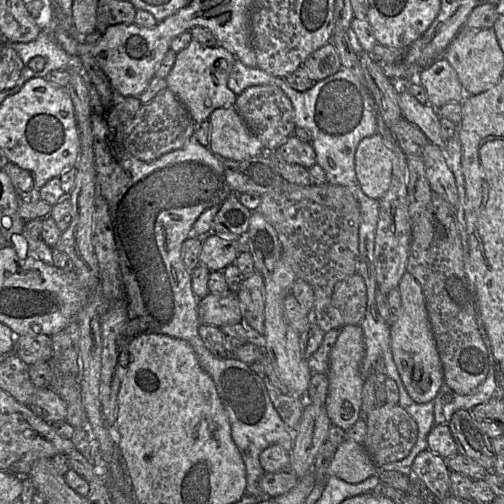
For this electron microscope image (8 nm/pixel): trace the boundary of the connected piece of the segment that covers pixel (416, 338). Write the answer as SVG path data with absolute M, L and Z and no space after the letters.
M405 272L398 289L401 295L401 308L390 328L392 356L412 400L420 404L427 403L433 401L444 383L443 366L420 284L410 273Z

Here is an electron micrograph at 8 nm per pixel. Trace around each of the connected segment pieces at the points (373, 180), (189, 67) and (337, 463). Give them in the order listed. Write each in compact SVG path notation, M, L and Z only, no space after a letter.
M378 133L363 138L355 152L355 172L363 192L379 200L392 175L392 152Z
M195 39L177 53L173 68L165 80L196 124L209 119L215 109L235 104L237 95L227 85L235 60L235 56L225 47L202 46Z
M346 439L336 448L327 469L327 478L336 476L348 483L359 483L378 473L379 467L373 462L365 447Z

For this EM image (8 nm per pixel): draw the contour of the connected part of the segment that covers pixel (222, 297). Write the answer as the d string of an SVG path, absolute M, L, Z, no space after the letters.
M208 293L197 306L200 324L221 328L243 320L237 293Z

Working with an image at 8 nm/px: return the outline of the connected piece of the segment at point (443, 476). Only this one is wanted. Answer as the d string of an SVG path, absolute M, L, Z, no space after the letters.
M425 449L415 457L410 470L439 501L451 495L450 470L443 457Z

